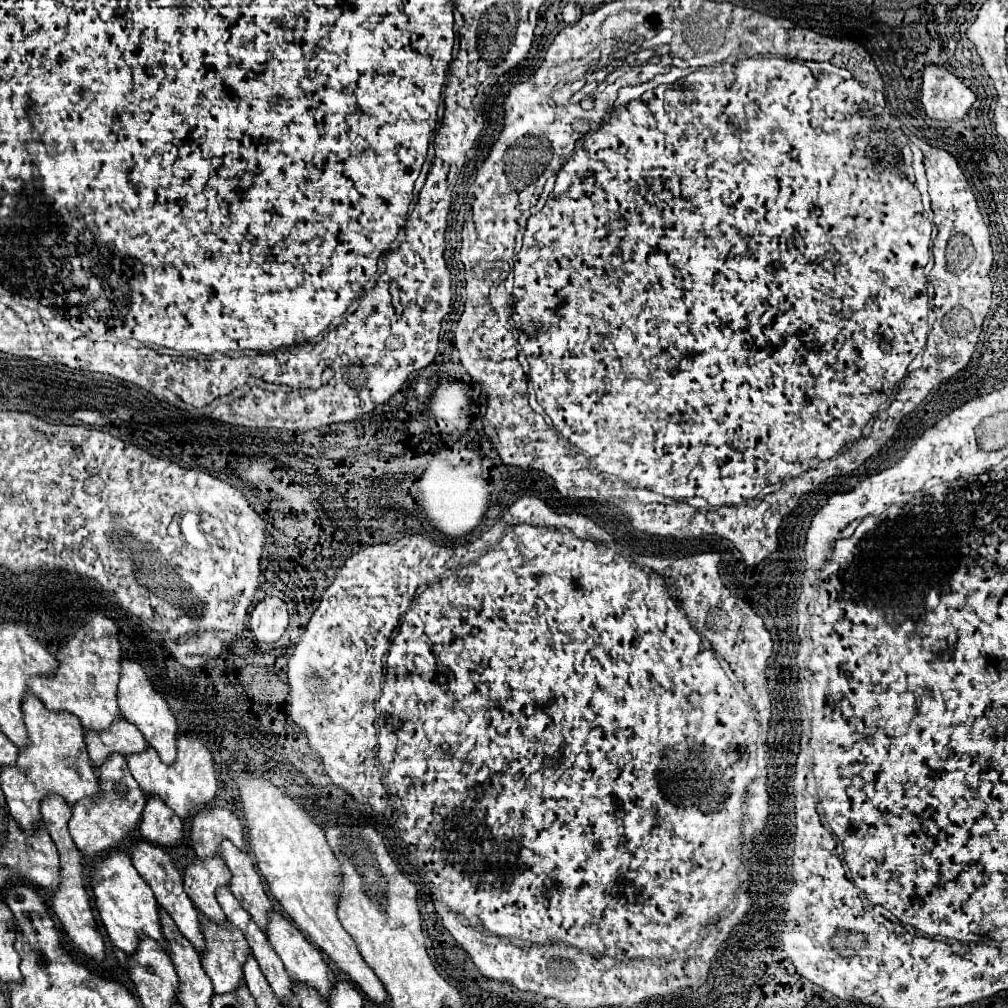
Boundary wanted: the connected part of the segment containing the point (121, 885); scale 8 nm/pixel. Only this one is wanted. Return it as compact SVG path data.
M111 852L105 858L97 858L89 872L91 888L95 896L95 906L99 910L101 922L111 938L111 942L121 948L125 954L133 954L139 942L139 934L147 934L165 946L165 938L161 934L159 910L149 884L139 876L131 858L125 852Z

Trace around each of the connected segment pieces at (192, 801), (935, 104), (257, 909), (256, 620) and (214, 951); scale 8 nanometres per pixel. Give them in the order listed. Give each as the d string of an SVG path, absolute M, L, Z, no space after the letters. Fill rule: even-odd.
M179 736L177 738L177 758L173 764L163 764L157 756L157 752L147 746L139 754L127 756L127 766L133 774L133 778L139 782L141 790L149 796L157 794L163 798L163 802L181 818L185 820L189 814L201 810L207 806L217 792L217 776L213 768L213 758L209 750L199 742L189 736Z
M927 66L923 72L923 108L929 118L959 122L975 102L975 94L953 74L939 66Z
M223 840L221 848L223 848L223 860L231 870L231 882L229 882L231 892L241 902L241 906L253 916L259 928L265 928L267 916L273 910L273 906L263 890L261 876L251 856L247 852L241 852L237 846L233 846L231 840Z
M263 598L249 616L249 626L257 642L277 642L287 630L289 614L281 598Z
M201 916L201 932L205 936L205 948L201 952L201 966L207 972L207 976L211 978L215 992L227 994L227 992L235 990L239 986L239 982L243 980L243 964L249 956L247 940L245 940L243 932L237 926L233 926L229 920L225 920L223 924L215 924L209 918Z

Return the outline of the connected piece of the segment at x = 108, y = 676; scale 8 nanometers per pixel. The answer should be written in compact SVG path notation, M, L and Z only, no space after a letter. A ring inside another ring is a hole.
M91 612L85 624L75 630L57 650L55 658L59 668L53 674L29 678L29 688L35 692L45 706L51 710L67 710L75 714L83 728L87 730L107 730L115 720L121 718L117 710L117 678L119 678L119 660L121 648L117 640L117 626L113 620L105 618L99 612Z

